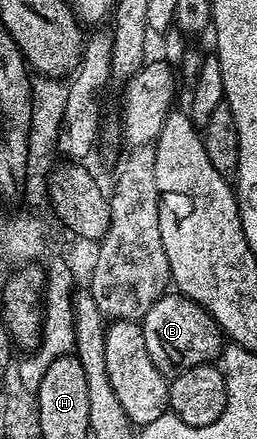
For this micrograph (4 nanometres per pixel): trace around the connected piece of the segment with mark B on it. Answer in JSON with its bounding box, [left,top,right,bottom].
[140,294,224,378]

